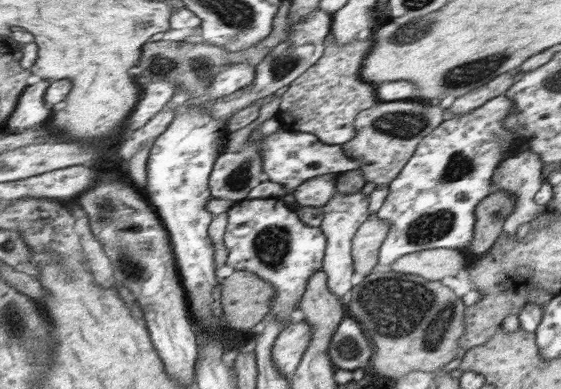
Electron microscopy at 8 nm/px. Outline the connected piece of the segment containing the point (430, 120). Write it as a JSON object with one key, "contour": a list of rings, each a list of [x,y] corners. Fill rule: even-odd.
{"contour":[[[382,102],[355,119],[355,138],[342,145],[346,156],[358,160],[365,182],[388,186],[402,171],[418,144],[447,118],[446,108],[420,102]]]}

